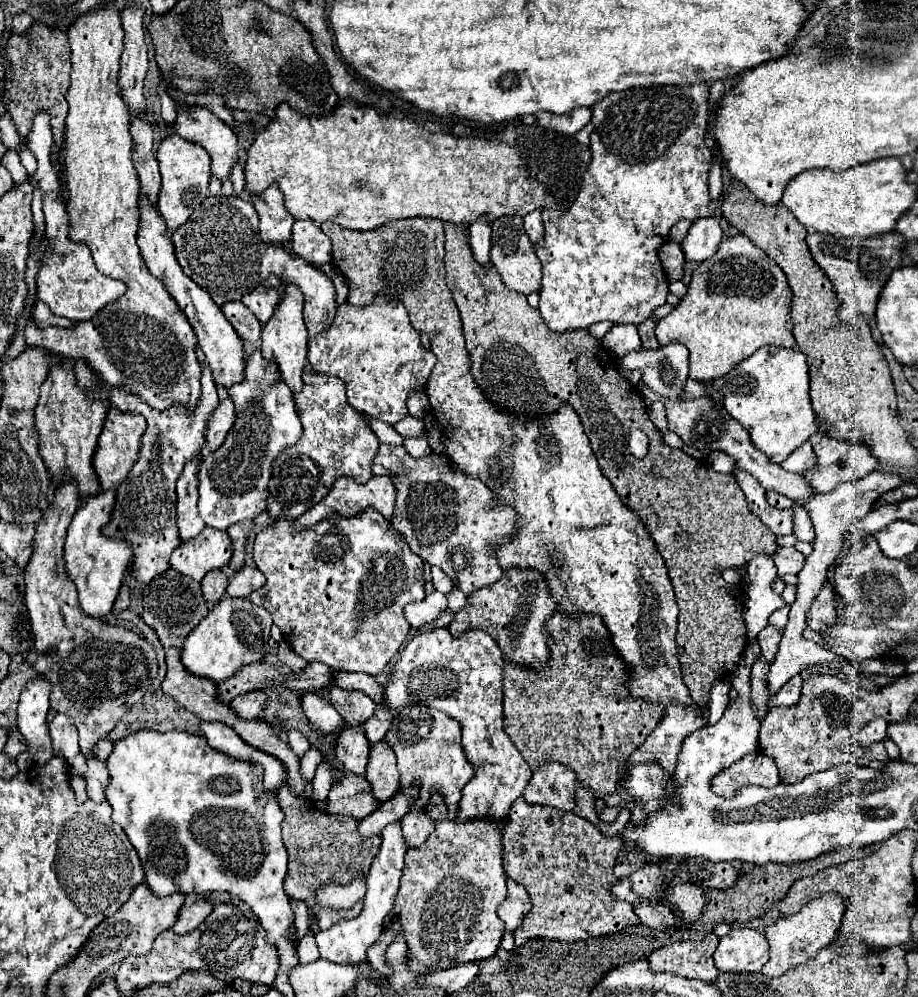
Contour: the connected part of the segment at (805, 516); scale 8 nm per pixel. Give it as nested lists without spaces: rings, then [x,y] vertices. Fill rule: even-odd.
[[[795,505],[794,535],[799,541],[812,543],[815,539],[815,530],[807,510],[803,506]]]

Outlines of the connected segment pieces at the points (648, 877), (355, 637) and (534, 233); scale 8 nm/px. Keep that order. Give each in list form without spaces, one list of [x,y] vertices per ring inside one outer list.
[[[654,862],[644,864],[638,872],[618,880],[612,886],[616,898],[632,904],[638,904],[640,900],[658,900],[664,896],[664,888],[662,870]]]
[[[374,508],[370,510],[362,510],[350,518],[342,518],[340,514],[332,514],[332,518],[326,518],[314,526],[310,526],[310,530],[296,530],[296,520],[288,520],[288,518],[278,518],[274,522],[270,522],[254,540],[254,562],[256,568],[266,576],[266,584],[258,590],[254,590],[254,594],[250,594],[250,600],[258,606],[264,606],[272,618],[274,624],[282,630],[284,640],[290,642],[290,648],[302,656],[306,662],[324,662],[330,668],[338,670],[338,672],[366,672],[372,676],[382,674],[390,662],[394,660],[394,656],[398,654],[400,646],[406,642],[406,638],[410,636],[410,624],[402,624],[402,610],[408,602],[416,602],[424,598],[424,562],[422,558],[418,558],[416,554],[410,552],[410,548],[406,546],[404,538],[392,528],[392,524],[382,518],[382,514],[378,514]]]
[[[534,210],[534,212],[524,216],[524,228],[526,228],[530,242],[534,246],[538,246],[544,238],[544,226],[542,226],[542,218],[540,218],[540,210]]]

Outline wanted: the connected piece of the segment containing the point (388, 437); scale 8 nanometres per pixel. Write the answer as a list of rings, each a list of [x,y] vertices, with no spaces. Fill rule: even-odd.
[[[370,420],[370,428],[374,430],[374,434],[380,438],[380,442],[384,442],[384,444],[394,444],[394,446],[398,446],[398,444],[402,444],[404,442],[404,438],[394,430],[393,426],[390,424],[386,424],[382,420]]]

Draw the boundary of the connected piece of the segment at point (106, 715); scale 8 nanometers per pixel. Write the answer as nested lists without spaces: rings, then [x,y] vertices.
[[[64,484],[52,494],[52,502],[50,508],[46,510],[46,518],[36,528],[34,554],[26,566],[26,608],[30,612],[32,634],[36,640],[34,648],[38,654],[34,668],[40,674],[44,674],[52,684],[50,706],[74,718],[80,734],[80,750],[90,756],[92,746],[100,738],[104,738],[136,702],[142,700],[142,696],[150,688],[150,682],[158,674],[158,664],[156,664],[154,648],[138,634],[118,626],[110,626],[98,618],[90,618],[78,606],[74,582],[66,576],[66,566],[64,566],[64,538],[66,538],[66,528],[72,520],[70,516],[76,512],[76,506],[78,506],[78,490],[74,484]]]

